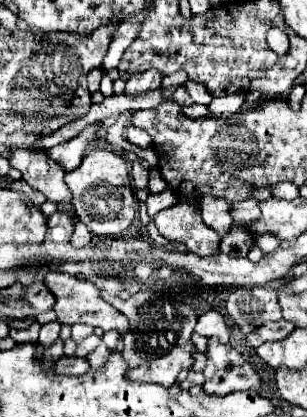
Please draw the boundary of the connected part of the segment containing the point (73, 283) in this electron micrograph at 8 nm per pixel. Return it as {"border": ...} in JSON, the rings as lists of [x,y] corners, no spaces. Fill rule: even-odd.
{"border":[[[56,271],[46,273],[44,283],[50,287],[50,291],[52,291],[54,297],[56,297],[54,311],[56,311],[58,321],[60,321],[62,325],[88,323],[88,325],[92,325],[92,327],[102,327],[104,331],[110,331],[110,329],[120,331],[120,333],[128,333],[128,331],[130,331],[126,315],[122,315],[122,313],[116,311],[110,303],[106,303],[106,301],[100,297],[100,291],[98,291],[92,283],[82,281],[82,279],[76,279],[76,277],[70,277],[70,275],[66,275],[66,273],[56,273]]]}

